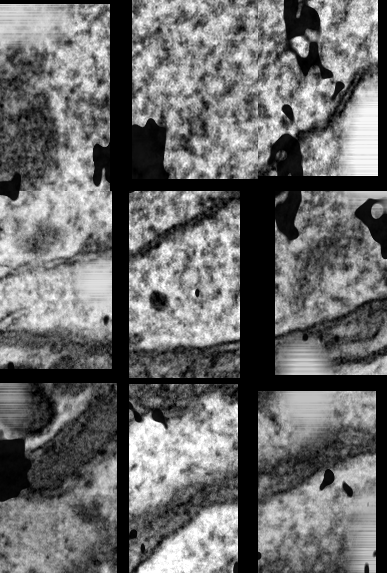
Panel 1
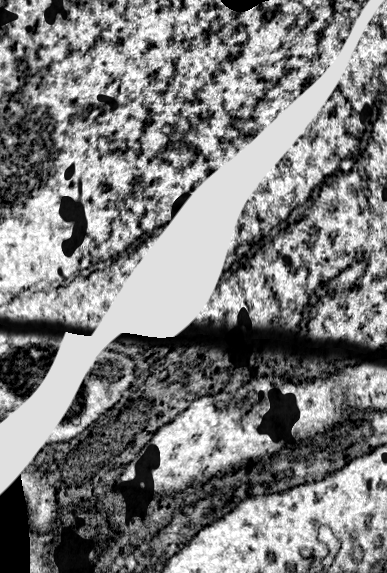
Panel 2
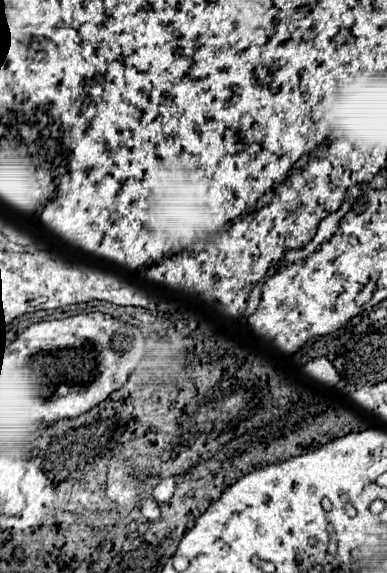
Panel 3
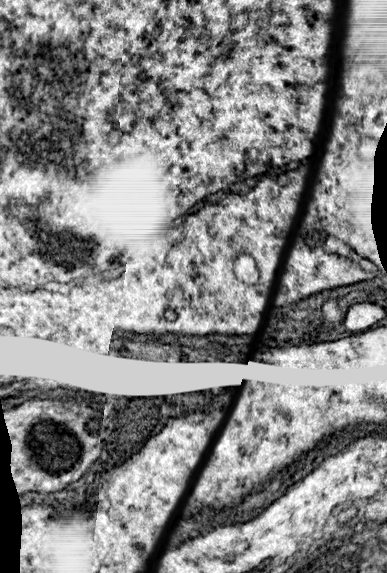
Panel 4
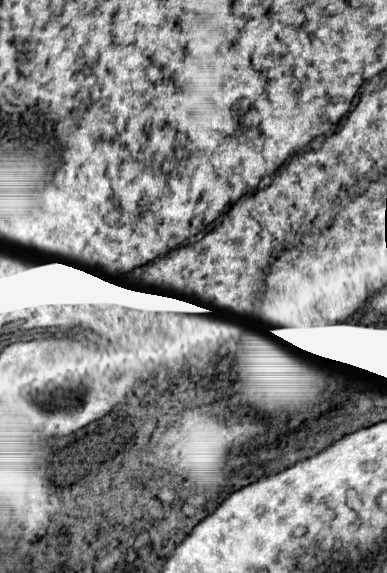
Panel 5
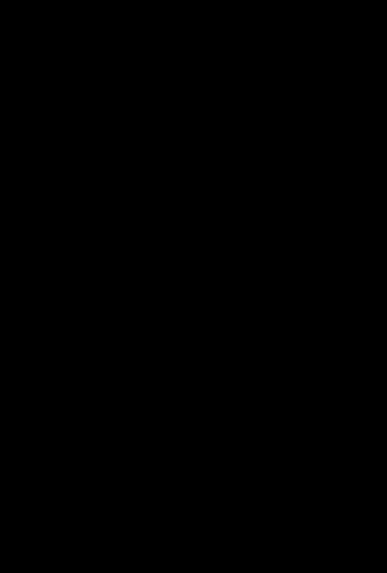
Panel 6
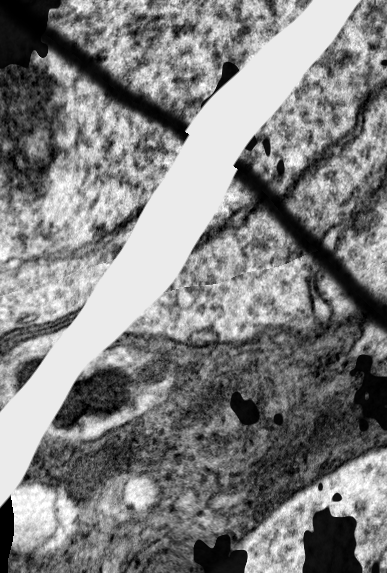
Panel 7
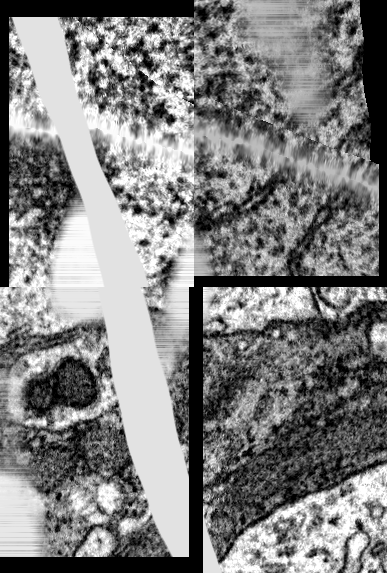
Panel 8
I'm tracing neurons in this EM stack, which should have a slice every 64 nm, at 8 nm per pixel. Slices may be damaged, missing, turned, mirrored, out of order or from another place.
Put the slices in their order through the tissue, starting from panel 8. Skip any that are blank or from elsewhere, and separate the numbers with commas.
8, 7, 3, 5, 2, 1, 4

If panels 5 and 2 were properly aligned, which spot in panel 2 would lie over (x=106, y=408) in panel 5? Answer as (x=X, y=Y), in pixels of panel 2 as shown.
(x=108, y=408)

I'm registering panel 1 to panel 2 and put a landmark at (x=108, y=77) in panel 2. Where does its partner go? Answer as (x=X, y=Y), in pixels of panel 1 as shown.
(x=98, y=72)

